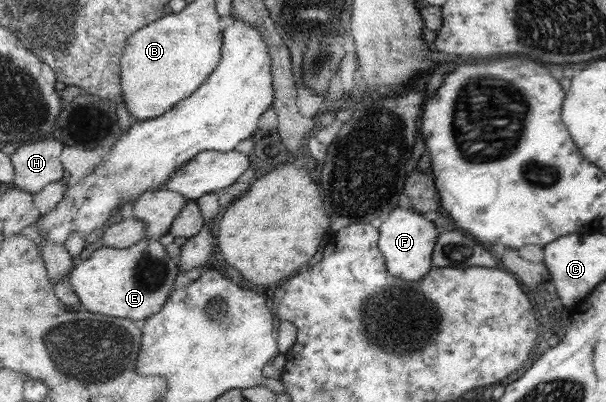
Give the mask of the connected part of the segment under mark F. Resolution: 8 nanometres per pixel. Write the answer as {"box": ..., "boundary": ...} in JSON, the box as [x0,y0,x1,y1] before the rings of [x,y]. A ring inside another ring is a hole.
{"box":[380,205,438,284],"boundary":[[[400,205],[390,211],[380,225],[380,251],[385,257],[390,276],[404,280],[408,284],[425,279],[433,270],[433,250],[437,247],[438,233],[436,227],[422,217],[422,213],[413,208],[403,208]]]}

